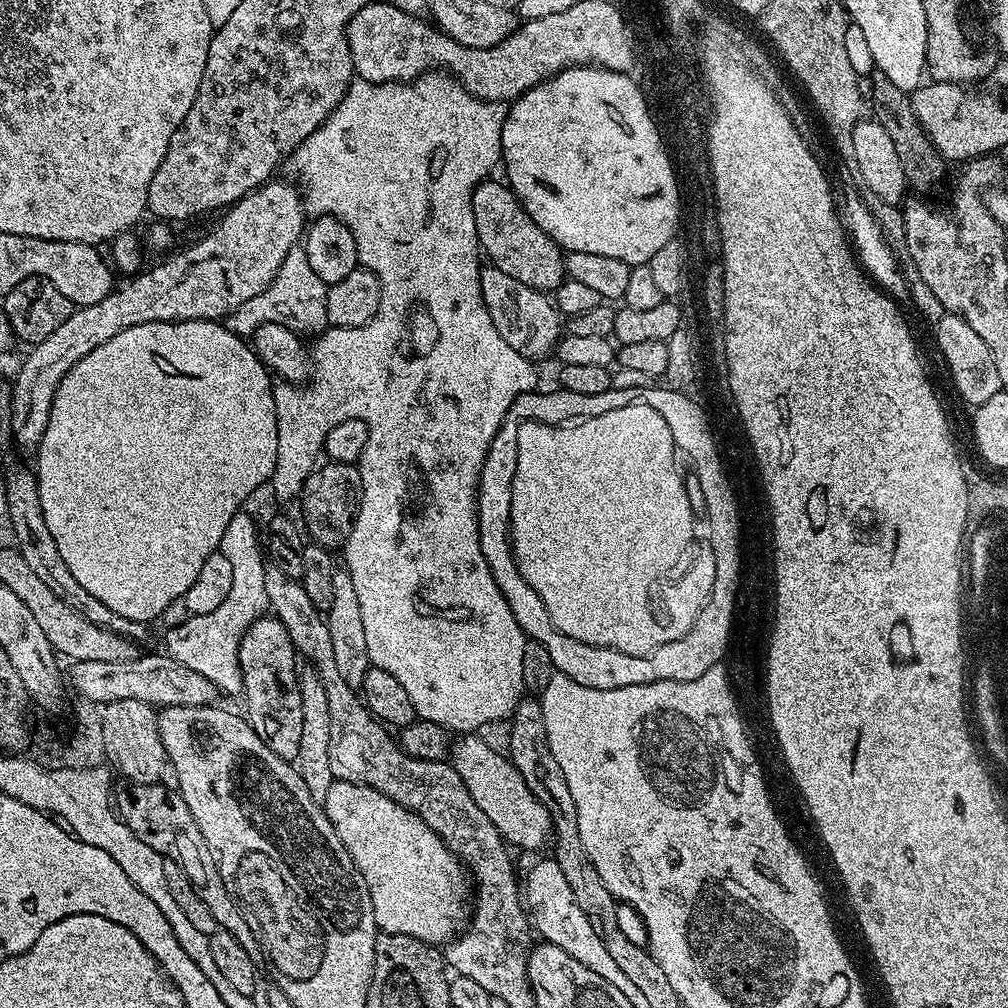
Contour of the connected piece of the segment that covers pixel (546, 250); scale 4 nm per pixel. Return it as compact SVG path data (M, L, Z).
M489 178L482 181L474 190L472 195L472 209L476 219L476 233L480 239L480 251L485 257L490 259L491 267L497 268L502 274L510 274L510 278L518 278L526 286L545 294L551 293L566 279L566 256L565 253L553 242L548 235L526 214L526 210L521 206L520 199L512 193L512 189L507 183L496 181L496 178Z

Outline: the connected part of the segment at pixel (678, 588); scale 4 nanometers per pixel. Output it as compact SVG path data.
M626 402L614 410L606 410L604 414L585 416L582 420L569 422L563 426L544 424L540 420L525 420L519 427L515 429L516 469L514 470L514 482L510 494L510 518L508 519L508 530L512 541L512 556L516 559L516 565L522 574L522 578L526 578L526 582L530 582L530 590L534 590L534 594L538 594L538 598L542 598L542 606L546 606L546 614L550 614L550 622L553 628L557 628L558 631L570 638L578 638L578 642L586 642L599 648L613 648L622 654L630 654L631 656L646 656L658 646L666 646L666 642L674 642L678 638L682 638L682 634L686 634L690 630L690 626L694 626L694 622L698 618L698 614L702 614L706 602L710 602L710 590L714 590L714 550L707 535L702 531L701 521L700 524L696 521L698 512L692 508L690 498L687 496L685 473L680 473L680 468L676 465L678 449L674 438L670 434L670 426L666 426L666 418L662 418L662 414L658 414L658 410L654 410L654 406L639 402L633 402L633 404L632 402Z

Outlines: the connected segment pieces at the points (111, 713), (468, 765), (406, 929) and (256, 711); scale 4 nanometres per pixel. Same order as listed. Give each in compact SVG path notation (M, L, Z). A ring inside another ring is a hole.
M119 700L103 705L99 715L107 763L113 769L116 767L125 776L125 781L133 784L159 784L159 775L168 763L168 756L164 753L162 738L158 734L157 709L146 702Z
M464 734L458 740L450 763L462 778L466 790L470 790L470 798L474 798L482 814L486 814L505 841L520 848L540 848L547 840L549 843L553 835L550 814L534 794L530 794L530 786L522 782L522 774L518 774L511 759L503 751L495 752L480 734Z
M333 779L322 807L366 882L374 906L374 922L381 933L406 934L433 946L444 946L465 927L470 912L469 877L460 873L459 863L452 864L454 853L451 847L415 810L404 807L369 784L338 779Z
M265 614L250 625L240 643L240 674L244 700L248 703L248 725L278 754L292 762L302 739L302 694L298 679L298 653L286 634L286 626L271 614Z

